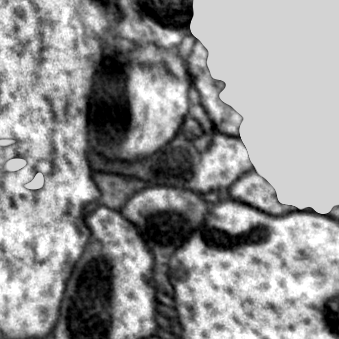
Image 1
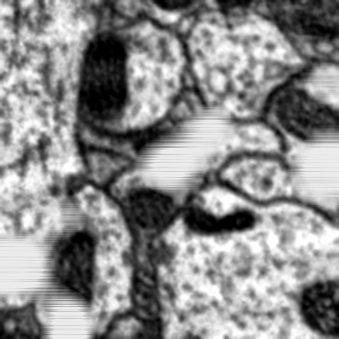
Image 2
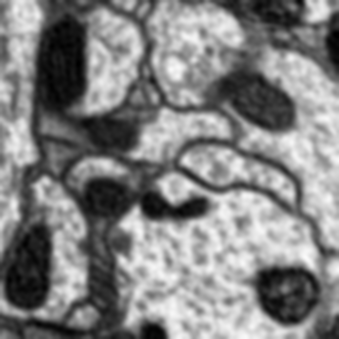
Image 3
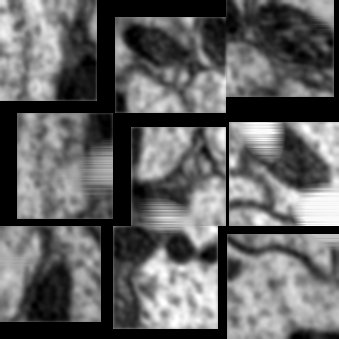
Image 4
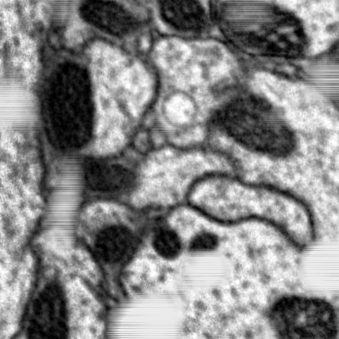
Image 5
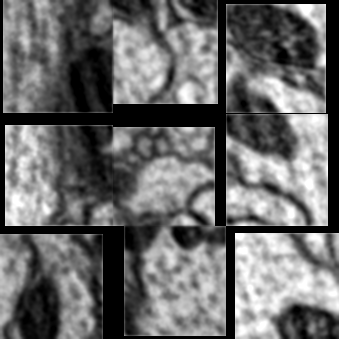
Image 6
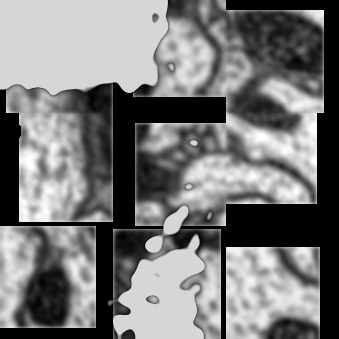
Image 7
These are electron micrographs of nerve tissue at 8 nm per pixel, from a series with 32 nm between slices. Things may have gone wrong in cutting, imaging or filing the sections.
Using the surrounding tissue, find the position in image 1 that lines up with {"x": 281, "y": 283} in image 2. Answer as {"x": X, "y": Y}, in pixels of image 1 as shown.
{"x": 299, "y": 294}

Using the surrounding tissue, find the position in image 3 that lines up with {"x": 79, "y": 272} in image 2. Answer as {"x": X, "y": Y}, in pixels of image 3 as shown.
{"x": 37, "y": 262}

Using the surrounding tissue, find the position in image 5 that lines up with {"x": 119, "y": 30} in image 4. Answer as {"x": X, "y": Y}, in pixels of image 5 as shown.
{"x": 76, "y": 5}

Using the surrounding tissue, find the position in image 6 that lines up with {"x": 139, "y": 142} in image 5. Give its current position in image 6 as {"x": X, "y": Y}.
{"x": 145, "y": 147}

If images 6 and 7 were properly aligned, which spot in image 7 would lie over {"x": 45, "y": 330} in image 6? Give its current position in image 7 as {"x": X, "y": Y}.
{"x": 55, "y": 314}

